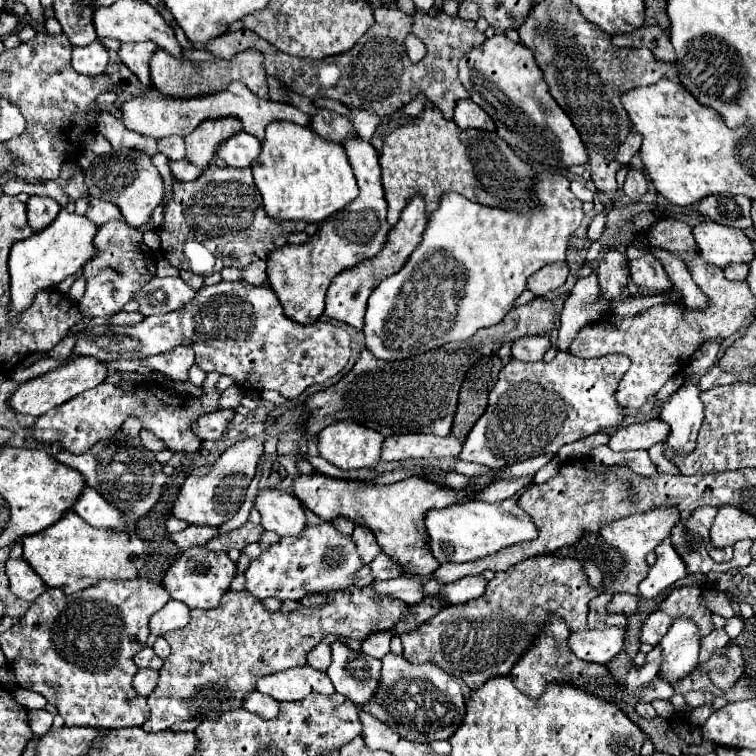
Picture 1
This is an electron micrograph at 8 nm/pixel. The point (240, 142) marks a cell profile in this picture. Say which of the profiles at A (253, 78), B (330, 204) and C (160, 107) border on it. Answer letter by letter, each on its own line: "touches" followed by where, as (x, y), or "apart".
A: apart
B: touches (257, 154)
C: touches (252, 135)

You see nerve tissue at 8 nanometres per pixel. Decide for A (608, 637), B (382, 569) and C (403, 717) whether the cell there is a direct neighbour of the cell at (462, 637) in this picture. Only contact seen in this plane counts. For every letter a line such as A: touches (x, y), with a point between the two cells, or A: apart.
A: touches (579, 630)
B: apart
C: touches (439, 667)

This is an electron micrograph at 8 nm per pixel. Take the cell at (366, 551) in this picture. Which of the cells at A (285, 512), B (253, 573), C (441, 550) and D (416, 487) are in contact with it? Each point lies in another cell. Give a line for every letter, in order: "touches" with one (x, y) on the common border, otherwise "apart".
A: apart
B: touches (357, 550)
C: apart
D: touches (372, 532)

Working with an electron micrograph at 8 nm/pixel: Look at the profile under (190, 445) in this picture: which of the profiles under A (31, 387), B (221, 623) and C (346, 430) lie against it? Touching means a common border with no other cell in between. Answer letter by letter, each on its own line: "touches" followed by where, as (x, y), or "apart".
A: touches (70, 399)
B: apart
C: apart

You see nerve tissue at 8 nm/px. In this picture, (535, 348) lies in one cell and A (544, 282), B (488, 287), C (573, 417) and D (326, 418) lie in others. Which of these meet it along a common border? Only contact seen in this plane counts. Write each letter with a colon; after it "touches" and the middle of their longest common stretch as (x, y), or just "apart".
A: apart
B: apart
C: touches (526, 361)
D: touches (528, 335)

